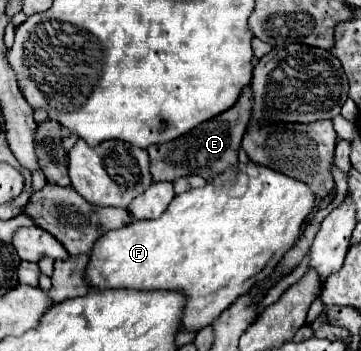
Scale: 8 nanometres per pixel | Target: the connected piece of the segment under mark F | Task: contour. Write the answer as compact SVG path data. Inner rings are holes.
M237 164L235 168L229 168L229 172L219 174L213 184L207 184L205 188L193 188L187 190L179 196L175 196L169 204L169 208L157 218L157 220L135 220L119 230L111 230L105 236L101 236L95 242L95 248L91 252L91 264L87 264L87 280L91 280L91 286L97 290L105 290L105 288L135 288L135 290L177 290L187 294L187 304L183 306L183 328L185 332L197 332L205 326L209 326L223 310L227 310L231 306L231 302L235 302L239 296L245 296L257 282L263 282L265 278L271 276L271 272L275 270L275 266L279 264L279 260L283 258L283 254L297 242L299 234L301 234L301 224L305 222L305 218L309 216L309 212L315 206L315 194L301 182L291 180L289 176L283 176L279 172L273 172L269 168L263 168L259 164Z

